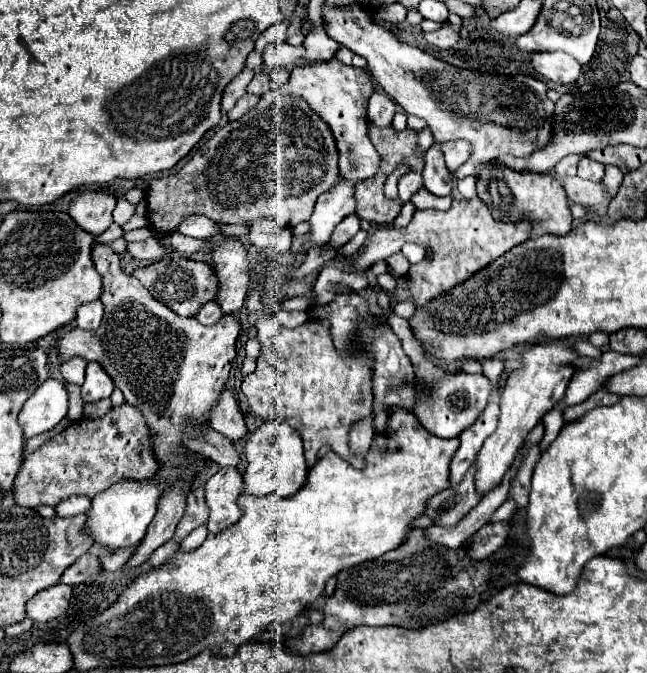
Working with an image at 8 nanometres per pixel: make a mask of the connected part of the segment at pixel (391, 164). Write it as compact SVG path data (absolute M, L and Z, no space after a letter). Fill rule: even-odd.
M369 126L369 136L371 136L371 140L377 140L377 145L374 146L381 156L379 170L387 170L387 176L401 162L407 162L413 172L423 170L423 160L417 158L417 154L415 154L415 146L417 146L415 132L409 132L409 130L395 132L391 126L387 126L387 128Z

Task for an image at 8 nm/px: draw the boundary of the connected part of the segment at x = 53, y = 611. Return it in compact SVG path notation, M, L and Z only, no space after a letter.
M55 584L43 592L37 592L27 602L27 616L35 622L53 620L67 610L69 598L71 598L71 586Z

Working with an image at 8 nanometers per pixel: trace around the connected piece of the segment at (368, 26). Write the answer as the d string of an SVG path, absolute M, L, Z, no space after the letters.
M361 4L347 8L321 6L325 32L367 60L367 70L379 86L391 96L407 114L423 118L435 142L467 140L471 144L469 160L453 173L454 178L473 176L481 162L495 160L501 154L529 156L535 150L551 144L553 138L553 102L547 98L547 84L535 76L515 74L479 74L455 68L437 60L415 46L399 42L387 28L371 20L371 14Z

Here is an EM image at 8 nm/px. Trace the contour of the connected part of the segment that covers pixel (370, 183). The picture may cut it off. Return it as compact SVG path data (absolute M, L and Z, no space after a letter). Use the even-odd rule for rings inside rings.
M379 171L375 178L363 180L357 184L355 198L357 198L357 216L365 218L369 222L379 222L379 224L389 224L397 218L401 210L401 200L387 200L383 196L383 184L385 178Z

